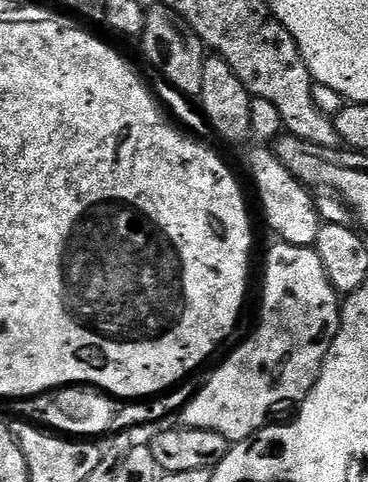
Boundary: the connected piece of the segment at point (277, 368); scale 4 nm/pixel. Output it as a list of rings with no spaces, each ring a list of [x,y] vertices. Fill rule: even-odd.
[[[281,240],[275,241],[275,243],[275,246],[266,254],[266,275],[262,278],[262,306],[266,311],[263,312],[262,319],[259,320],[258,327],[254,330],[254,335],[243,346],[238,346],[231,352],[230,359],[207,382],[203,381],[201,383],[198,393],[180,411],[180,417],[182,417],[180,418],[181,425],[188,428],[208,428],[212,432],[220,432],[231,444],[250,438],[263,426],[267,425],[271,421],[270,413],[273,412],[274,406],[280,405],[281,402],[301,404],[310,395],[310,389],[316,384],[319,374],[322,373],[322,365],[332,348],[332,340],[338,335],[338,329],[342,323],[340,295],[334,289],[332,280],[328,280],[328,272],[324,268],[324,260],[320,260],[317,249],[314,246],[297,246]]]

